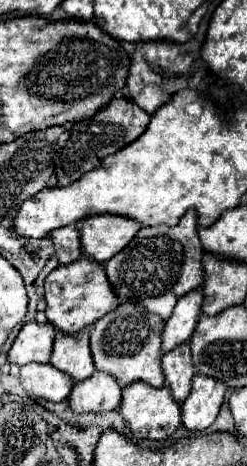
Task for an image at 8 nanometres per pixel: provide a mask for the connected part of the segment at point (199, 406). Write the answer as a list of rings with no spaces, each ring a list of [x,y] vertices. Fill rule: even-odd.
[[[195,375],[191,393],[181,405],[183,425],[189,431],[207,429],[217,419],[217,413],[225,401],[225,391],[227,385],[223,385],[223,381]]]

